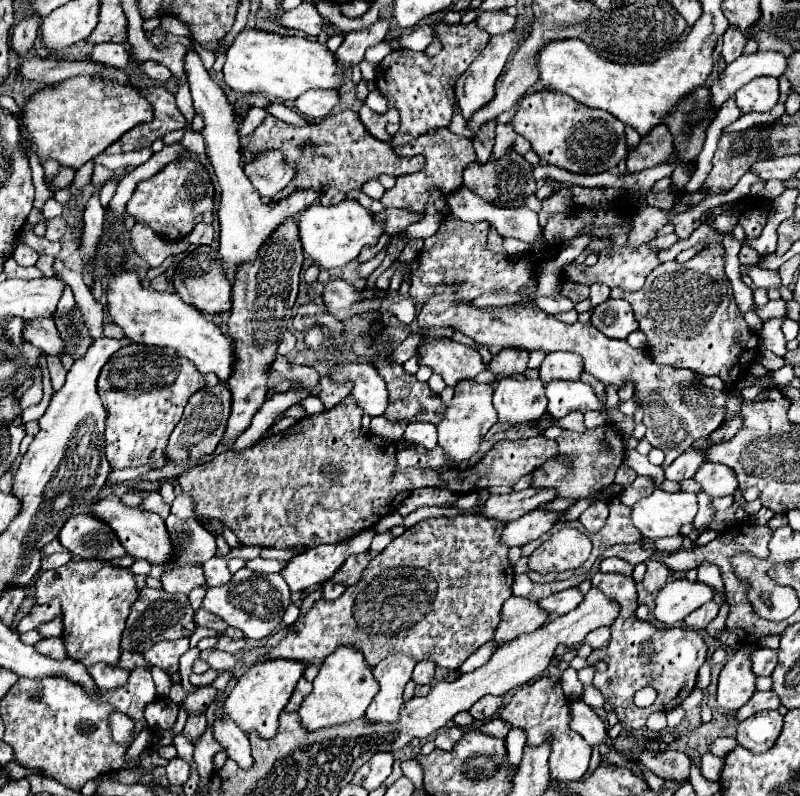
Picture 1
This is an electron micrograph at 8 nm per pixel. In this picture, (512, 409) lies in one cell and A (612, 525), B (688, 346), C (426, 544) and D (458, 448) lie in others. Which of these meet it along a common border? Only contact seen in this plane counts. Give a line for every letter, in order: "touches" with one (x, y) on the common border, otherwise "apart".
A: apart
B: apart
C: apart
D: touches (493, 404)

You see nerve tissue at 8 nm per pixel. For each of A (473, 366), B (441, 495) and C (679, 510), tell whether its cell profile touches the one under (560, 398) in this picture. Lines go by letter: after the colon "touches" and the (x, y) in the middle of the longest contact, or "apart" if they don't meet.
A: apart
B: apart
C: apart

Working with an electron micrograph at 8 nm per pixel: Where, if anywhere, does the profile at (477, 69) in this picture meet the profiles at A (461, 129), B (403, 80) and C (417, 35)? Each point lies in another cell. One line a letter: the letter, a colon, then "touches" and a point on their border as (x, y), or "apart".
A: touches (461, 111)
B: touches (467, 68)
C: apart

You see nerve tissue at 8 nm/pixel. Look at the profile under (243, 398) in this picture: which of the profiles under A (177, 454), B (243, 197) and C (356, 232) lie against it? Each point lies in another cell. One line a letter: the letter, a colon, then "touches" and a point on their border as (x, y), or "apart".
A: touches (230, 410)
B: touches (265, 238)
C: touches (300, 239)

